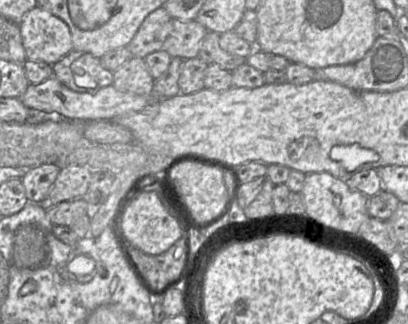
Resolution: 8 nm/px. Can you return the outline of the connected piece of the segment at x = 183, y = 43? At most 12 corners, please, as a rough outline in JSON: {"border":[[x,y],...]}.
{"border":[[174,20],[163,44],[172,58],[199,55],[208,30],[196,20]]}

